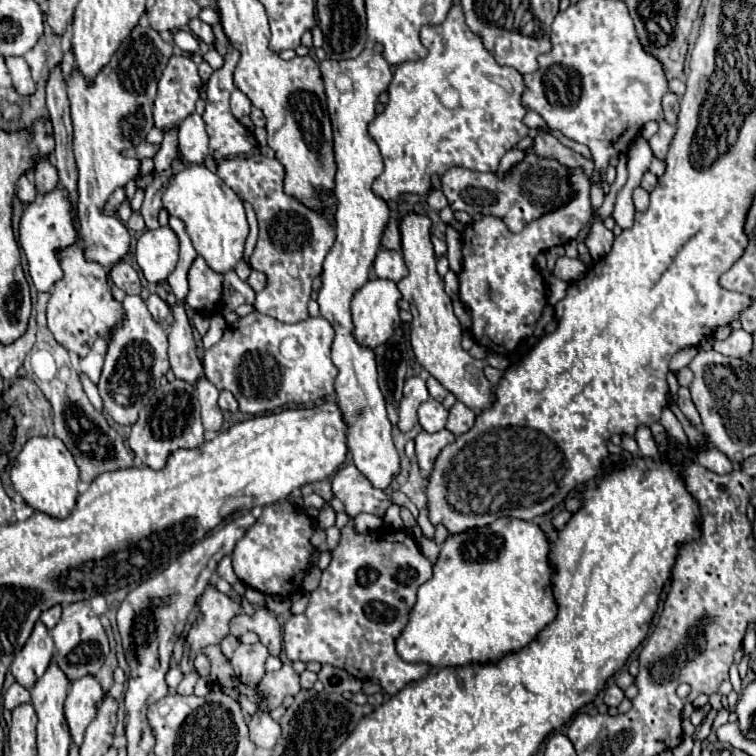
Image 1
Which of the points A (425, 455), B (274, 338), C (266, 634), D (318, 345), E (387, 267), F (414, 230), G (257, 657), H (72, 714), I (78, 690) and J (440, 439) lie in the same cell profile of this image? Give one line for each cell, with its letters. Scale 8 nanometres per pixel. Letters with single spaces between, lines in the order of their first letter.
A J
B D
C
E
F
G
H I

